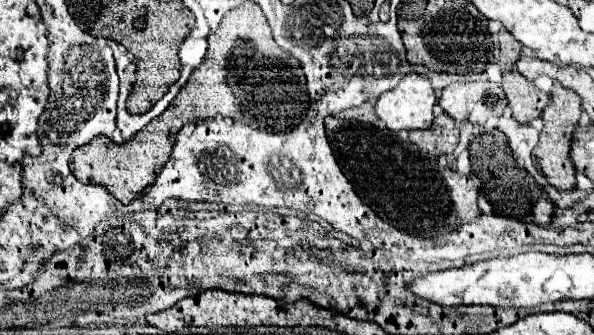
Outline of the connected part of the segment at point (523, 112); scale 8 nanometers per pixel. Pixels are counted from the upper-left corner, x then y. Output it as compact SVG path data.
M515 68L503 72L501 86L509 100L513 118L519 122L531 122L533 118L541 116L543 108L549 104L549 94L535 88L533 82L521 76Z

